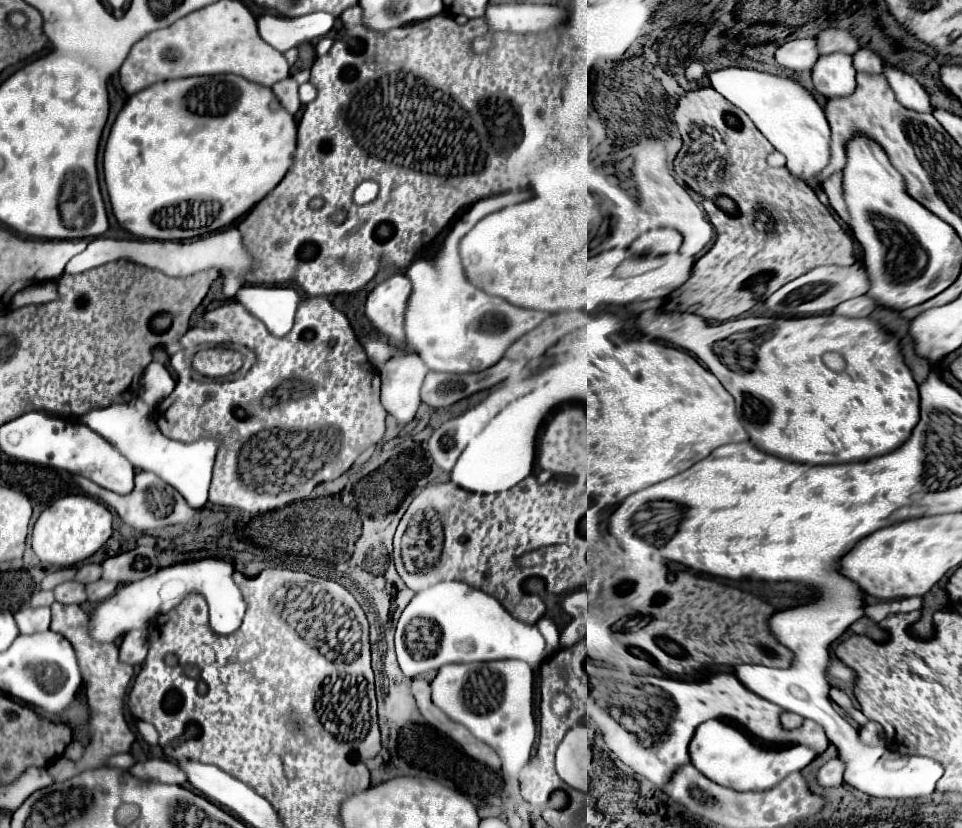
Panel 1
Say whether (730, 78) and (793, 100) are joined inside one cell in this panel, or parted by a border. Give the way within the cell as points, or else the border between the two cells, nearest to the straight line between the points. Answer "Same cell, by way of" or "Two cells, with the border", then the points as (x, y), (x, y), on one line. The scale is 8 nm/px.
Same cell, by way of (762, 90)

